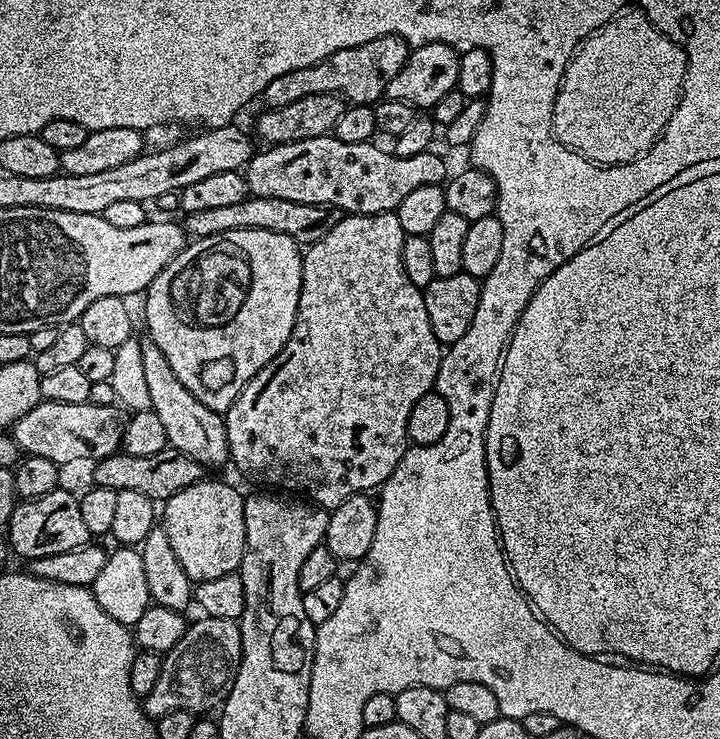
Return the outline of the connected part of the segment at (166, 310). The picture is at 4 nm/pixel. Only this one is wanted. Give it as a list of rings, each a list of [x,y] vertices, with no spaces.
[[[247,228],[246,230],[226,230],[222,234],[213,236],[201,236],[185,243],[182,251],[162,270],[162,274],[158,274],[158,278],[154,278],[154,282],[147,288],[146,295],[143,297],[143,299],[145,298],[144,320],[148,323],[147,335],[158,346],[158,350],[162,350],[162,354],[166,354],[174,374],[178,374],[178,382],[182,382],[182,386],[186,386],[186,390],[190,390],[190,394],[194,394],[194,398],[198,398],[198,402],[206,402],[206,406],[210,406],[210,410],[215,412],[227,413],[228,407],[235,402],[241,390],[248,385],[250,378],[254,378],[254,374],[258,374],[258,370],[262,370],[262,366],[271,362],[282,350],[282,346],[286,346],[286,342],[294,330],[294,322],[298,314],[303,265],[302,248],[294,238],[290,238],[286,234],[278,234],[274,230],[250,230]]]

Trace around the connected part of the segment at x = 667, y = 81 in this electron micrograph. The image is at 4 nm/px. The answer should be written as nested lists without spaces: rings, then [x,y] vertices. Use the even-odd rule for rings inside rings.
[[[625,10],[593,32],[568,63],[564,80],[560,84],[560,93],[554,102],[552,132],[567,148],[585,156],[593,164],[628,164],[650,151],[656,139],[663,134],[674,110],[680,105],[680,94],[684,91],[684,76],[687,72],[688,59],[683,48],[666,33],[659,32],[643,12]],[[606,128],[614,128],[616,134],[601,132],[598,140],[594,141],[595,132]]]

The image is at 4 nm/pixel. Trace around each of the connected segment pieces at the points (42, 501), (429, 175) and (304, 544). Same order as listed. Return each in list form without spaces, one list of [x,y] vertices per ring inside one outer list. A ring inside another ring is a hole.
[[[61,486],[50,494],[42,494],[42,498],[25,500],[17,503],[12,516],[6,525],[6,539],[11,551],[24,556],[25,561],[34,558],[46,558],[50,554],[66,554],[66,550],[83,548],[90,537],[82,519],[79,495],[74,491],[67,492]]]
[[[334,135],[306,138],[302,142],[274,144],[257,151],[252,161],[243,169],[242,175],[248,184],[248,191],[253,196],[262,198],[286,198],[286,202],[310,202],[311,204],[329,204],[340,209],[344,214],[373,216],[383,212],[395,212],[402,198],[418,186],[443,185],[449,179],[448,164],[436,153],[429,150],[422,154],[398,156],[395,151],[379,148],[376,142],[359,144],[342,142]]]
[[[244,496],[246,542],[238,571],[244,592],[274,590],[276,598],[298,598],[302,595],[298,570],[302,570],[302,562],[306,562],[310,550],[323,545],[330,512],[300,498],[280,496]]]

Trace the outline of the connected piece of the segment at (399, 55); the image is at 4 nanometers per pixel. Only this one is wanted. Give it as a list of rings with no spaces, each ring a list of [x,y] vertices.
[[[400,36],[374,38],[374,42],[362,42],[362,46],[338,50],[314,66],[302,66],[302,70],[290,70],[290,74],[274,78],[274,82],[266,86],[263,103],[266,102],[268,108],[281,108],[298,102],[298,98],[306,98],[306,94],[334,94],[348,104],[375,105],[385,99],[391,80],[406,66],[409,51],[410,45]]]

